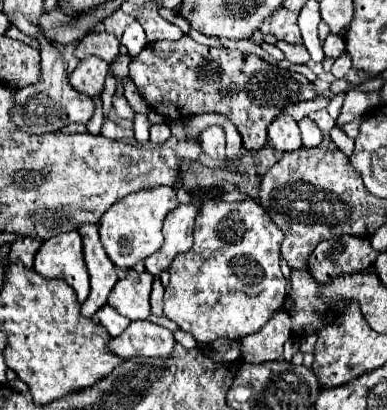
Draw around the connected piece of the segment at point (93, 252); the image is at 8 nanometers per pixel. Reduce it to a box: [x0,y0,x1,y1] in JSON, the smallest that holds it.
[77,223,117,317]

